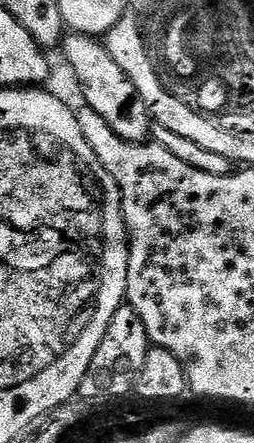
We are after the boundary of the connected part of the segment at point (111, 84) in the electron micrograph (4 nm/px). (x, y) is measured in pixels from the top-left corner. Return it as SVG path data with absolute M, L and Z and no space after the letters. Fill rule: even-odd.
M68 33L61 43L61 51L67 57L75 78L79 81L79 90L83 93L86 109L97 112L117 136L126 142L146 142L153 130L153 121L147 114L146 106L138 95L137 88L130 78L111 58L104 43L98 37L86 34Z

